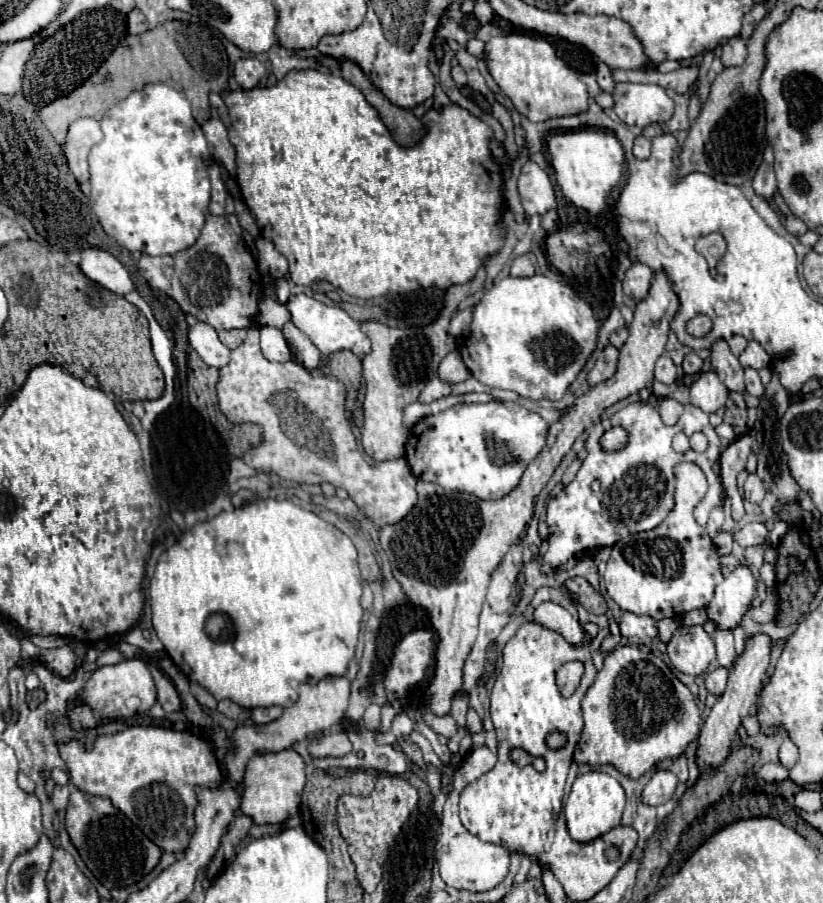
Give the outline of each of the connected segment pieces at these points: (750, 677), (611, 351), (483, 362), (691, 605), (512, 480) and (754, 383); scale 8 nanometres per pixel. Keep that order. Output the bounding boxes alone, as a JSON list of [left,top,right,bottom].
[[698,635,772,769],[588,345,618,385],[460,275,598,399],[604,463,724,621],[406,401,548,499],[744,369,764,397]]

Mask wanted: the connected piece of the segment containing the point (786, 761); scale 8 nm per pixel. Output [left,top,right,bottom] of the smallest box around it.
[778,737,798,769]

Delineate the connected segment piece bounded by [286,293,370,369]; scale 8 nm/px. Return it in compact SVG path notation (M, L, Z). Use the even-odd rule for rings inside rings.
M302 293L302 295L292 297L286 303L286 307L292 315L292 323L318 347L318 351L320 351L320 367L318 369L324 369L328 365L328 357L340 349L350 349L358 357L366 357L370 353L370 339L360 331L360 323L354 321L338 305L324 305L324 303L316 301L314 297L308 297Z

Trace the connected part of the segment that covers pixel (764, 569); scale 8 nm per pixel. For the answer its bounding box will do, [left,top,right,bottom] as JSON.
[760,563,776,595]

